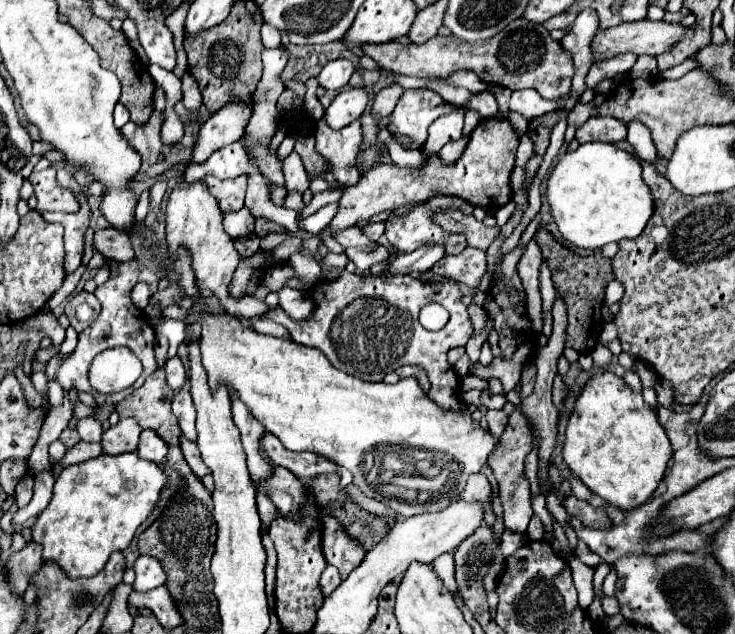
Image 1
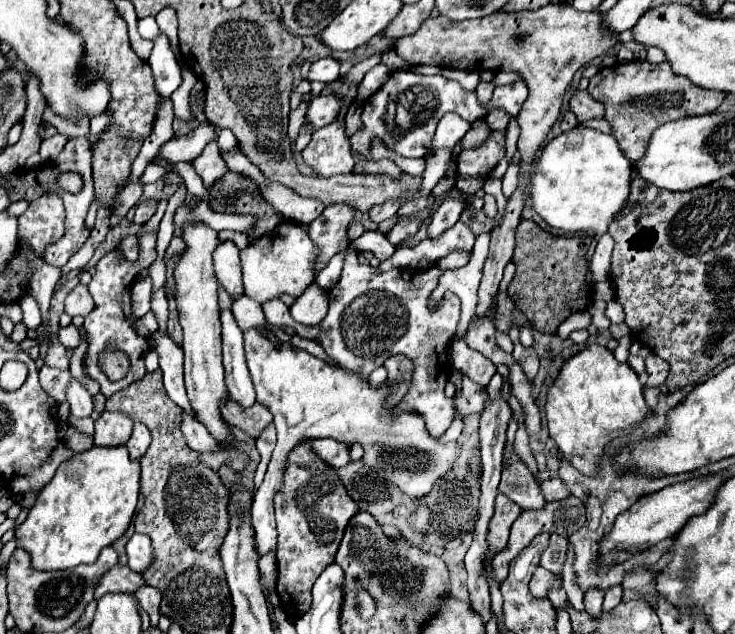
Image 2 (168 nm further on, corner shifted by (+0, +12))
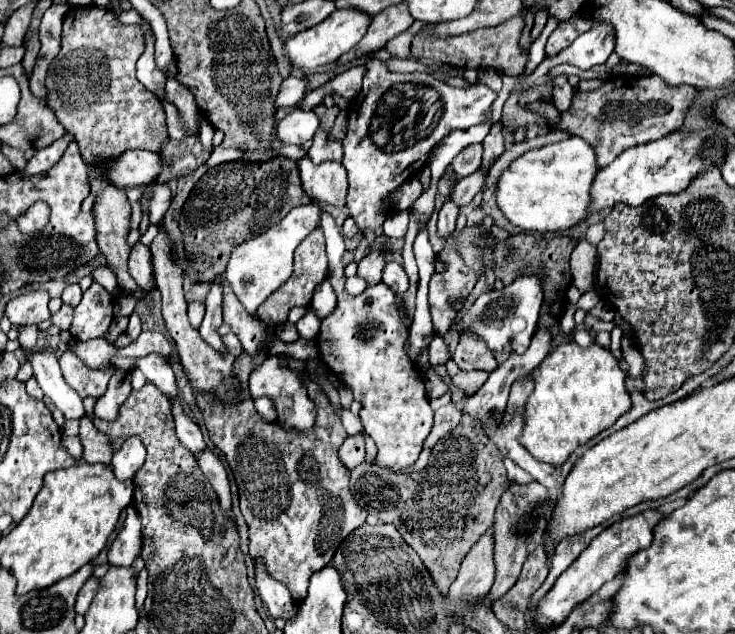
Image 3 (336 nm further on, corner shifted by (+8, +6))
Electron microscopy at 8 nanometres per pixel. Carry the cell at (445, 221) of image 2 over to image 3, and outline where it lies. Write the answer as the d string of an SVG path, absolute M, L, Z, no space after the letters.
M477 170L477 172L473 172L471 176L461 178L461 180L459 180L459 184L453 188L453 192L451 192L449 200L451 200L451 202L455 202L459 208L461 208L461 206L471 204L473 196L475 196L475 194L481 190L481 186L483 186L485 174L487 174L487 172Z

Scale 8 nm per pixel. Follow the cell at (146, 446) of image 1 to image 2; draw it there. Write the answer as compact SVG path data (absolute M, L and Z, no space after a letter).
M137 422L137 424L133 426L133 434L131 434L129 442L125 444L127 450L129 450L131 460L139 460L139 458L147 452L149 444L151 444L151 434L149 434L149 430L145 428L145 424L139 424L139 422Z

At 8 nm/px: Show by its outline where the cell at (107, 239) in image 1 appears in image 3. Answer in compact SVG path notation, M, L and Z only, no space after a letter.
M137 242L129 254L129 274L143 290L151 290L153 284L153 268L151 268L151 252L147 246Z

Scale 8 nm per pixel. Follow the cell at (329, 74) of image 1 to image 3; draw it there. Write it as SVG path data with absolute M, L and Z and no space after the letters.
M285 78L281 84L281 92L275 100L275 108L287 108L287 106L297 106L299 100L305 96L307 90L307 78Z

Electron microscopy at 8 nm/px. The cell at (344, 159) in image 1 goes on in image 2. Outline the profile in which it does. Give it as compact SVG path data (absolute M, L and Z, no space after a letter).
M335 120L333 124L315 130L313 140L303 150L303 160L315 170L315 174L325 178L351 174L355 160L345 134L345 124Z

